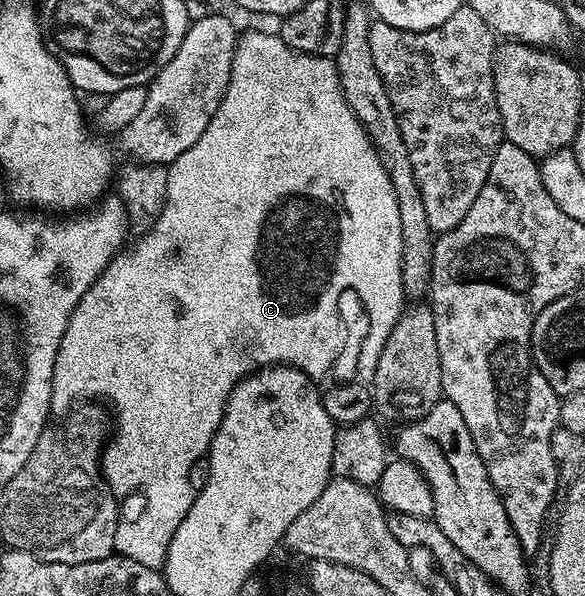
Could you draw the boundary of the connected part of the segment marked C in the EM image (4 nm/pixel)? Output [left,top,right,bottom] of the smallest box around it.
[49,30,407,570]

